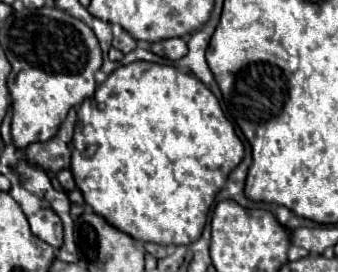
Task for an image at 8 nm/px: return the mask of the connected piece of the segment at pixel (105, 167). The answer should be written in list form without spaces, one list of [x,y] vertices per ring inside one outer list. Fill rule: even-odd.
[[[135,61],[129,65],[119,65],[95,91],[95,95],[91,99],[85,99],[79,107],[79,123],[75,127],[75,137],[73,137],[73,157],[71,157],[71,171],[75,177],[77,187],[83,191],[85,201],[93,207],[93,211],[101,217],[105,217],[113,227],[121,229],[123,233],[131,235],[135,241],[151,241],[151,243],[159,243],[159,245],[185,245],[185,243],[193,243],[197,241],[197,237],[201,237],[201,231],[205,227],[207,221],[207,213],[213,205],[215,195],[219,193],[219,189],[223,187],[223,183],[227,181],[227,175],[239,165],[239,161],[243,159],[245,149],[243,143],[239,139],[239,135],[235,133],[235,127],[231,121],[227,121],[217,97],[201,83],[197,81],[197,77],[179,71],[173,65],[163,65],[163,63],[147,63],[147,61]],[[95,145],[95,153],[93,157],[83,157],[83,153]]]

